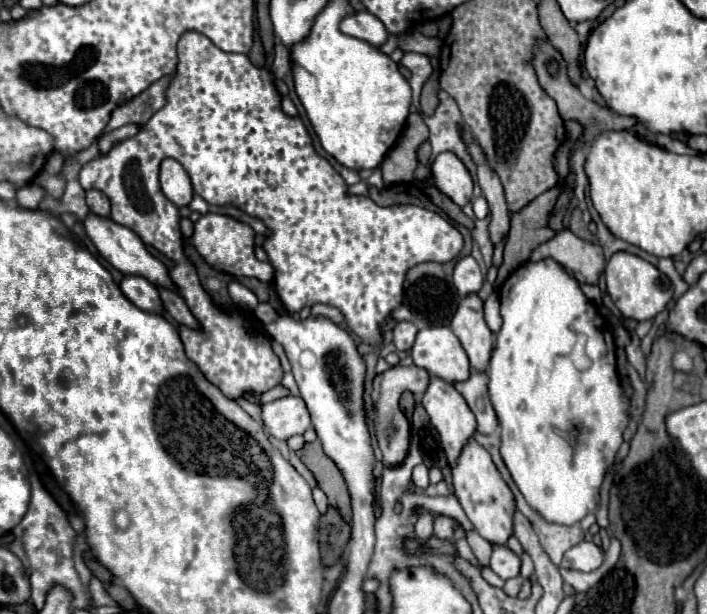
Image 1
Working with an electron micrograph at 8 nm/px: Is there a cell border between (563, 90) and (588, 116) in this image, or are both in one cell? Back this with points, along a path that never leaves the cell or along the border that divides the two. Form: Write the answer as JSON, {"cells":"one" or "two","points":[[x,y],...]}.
{"cells":"one","points":[[575,105]]}

